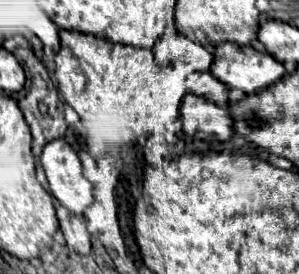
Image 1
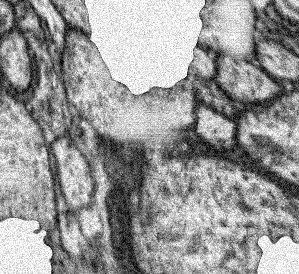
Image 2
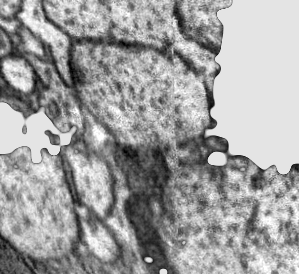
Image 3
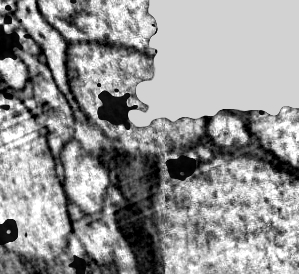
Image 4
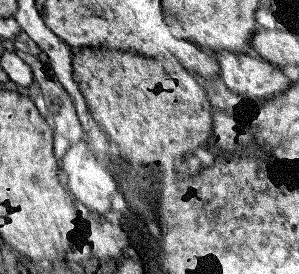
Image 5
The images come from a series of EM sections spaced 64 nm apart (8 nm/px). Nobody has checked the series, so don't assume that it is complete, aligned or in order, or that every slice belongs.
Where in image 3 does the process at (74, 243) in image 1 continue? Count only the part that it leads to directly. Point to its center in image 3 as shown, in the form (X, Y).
(103, 243)

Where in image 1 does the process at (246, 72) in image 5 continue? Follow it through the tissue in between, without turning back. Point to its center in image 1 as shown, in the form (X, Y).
(241, 67)

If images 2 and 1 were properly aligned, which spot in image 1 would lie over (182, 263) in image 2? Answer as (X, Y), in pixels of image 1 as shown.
(191, 261)

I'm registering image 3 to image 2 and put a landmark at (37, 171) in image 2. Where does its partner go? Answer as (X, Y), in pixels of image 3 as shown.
(47, 183)

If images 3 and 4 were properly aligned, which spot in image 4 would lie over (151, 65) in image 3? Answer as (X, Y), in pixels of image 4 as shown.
(142, 66)

